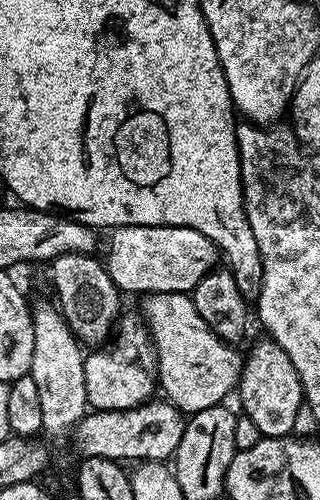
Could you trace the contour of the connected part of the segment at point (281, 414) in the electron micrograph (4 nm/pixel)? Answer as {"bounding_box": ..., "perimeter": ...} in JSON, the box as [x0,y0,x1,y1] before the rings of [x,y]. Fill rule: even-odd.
{"bounding_box":[241,339,303,437],"perimeter":[[[272,339],[264,340],[254,343],[241,366],[241,409],[255,423],[262,437],[288,437],[294,432],[293,424],[301,409],[303,413],[301,380],[295,371],[295,363],[287,359],[287,351]]]}

